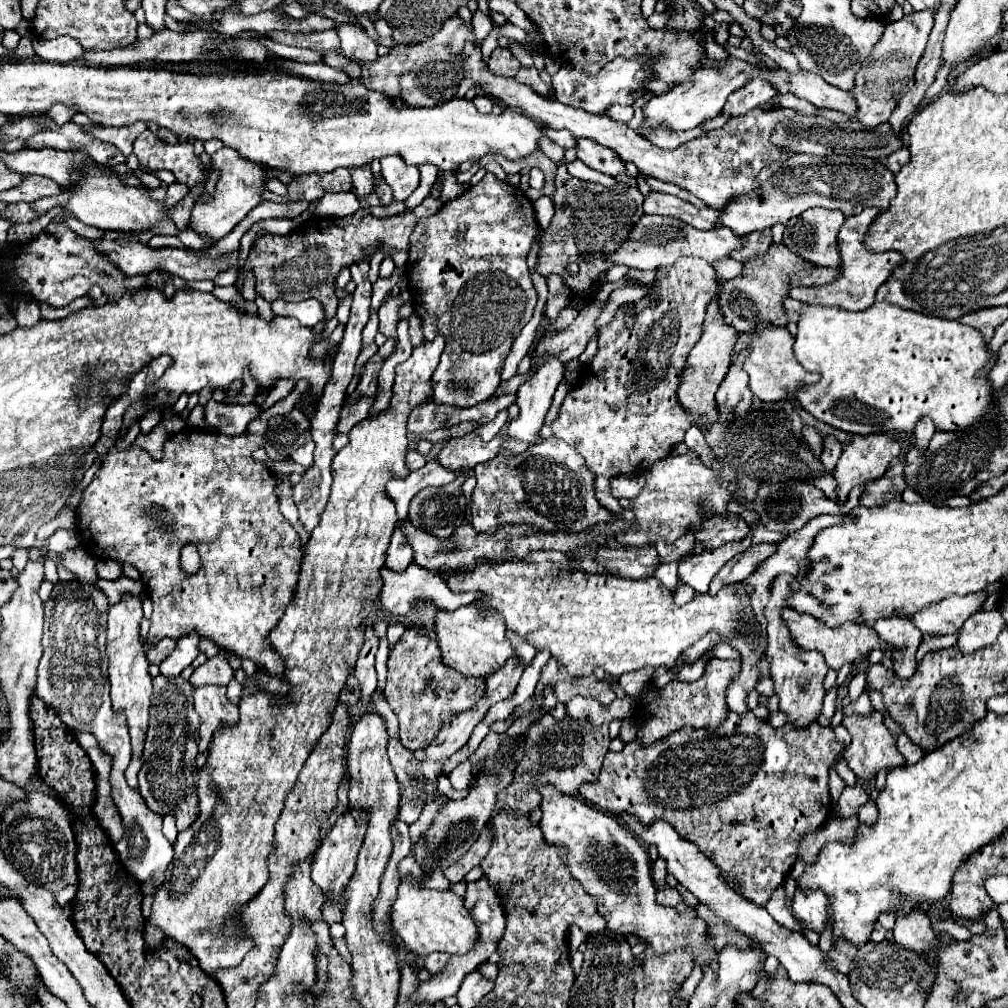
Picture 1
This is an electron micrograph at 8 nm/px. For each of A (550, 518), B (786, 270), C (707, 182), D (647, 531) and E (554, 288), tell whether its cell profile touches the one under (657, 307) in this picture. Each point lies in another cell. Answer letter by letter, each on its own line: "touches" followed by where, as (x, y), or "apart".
A: touches (576, 453)
B: touches (717, 289)
C: apart
D: touches (655, 461)
E: apart

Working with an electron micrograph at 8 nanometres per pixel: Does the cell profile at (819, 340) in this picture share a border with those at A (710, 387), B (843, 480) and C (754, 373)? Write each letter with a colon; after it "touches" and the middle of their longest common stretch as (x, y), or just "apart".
A: apart
B: touches (874, 433)
C: touches (804, 369)

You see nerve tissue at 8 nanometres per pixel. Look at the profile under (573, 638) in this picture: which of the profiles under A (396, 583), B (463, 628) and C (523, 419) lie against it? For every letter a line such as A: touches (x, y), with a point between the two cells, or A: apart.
A: touches (459, 592)
B: touches (490, 612)
C: apart

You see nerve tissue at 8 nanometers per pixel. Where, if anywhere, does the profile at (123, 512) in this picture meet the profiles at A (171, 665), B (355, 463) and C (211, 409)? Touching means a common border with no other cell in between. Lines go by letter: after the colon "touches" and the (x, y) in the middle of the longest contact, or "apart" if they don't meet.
A: touches (190, 634)
B: touches (283, 615)
C: touches (234, 435)

